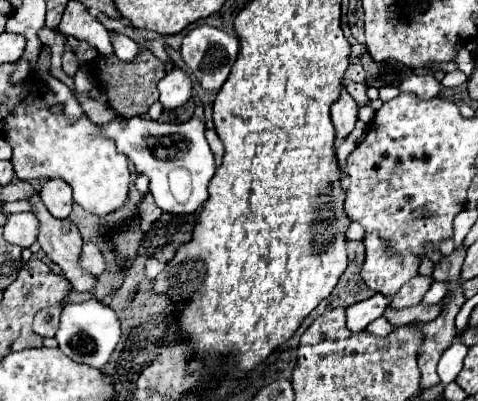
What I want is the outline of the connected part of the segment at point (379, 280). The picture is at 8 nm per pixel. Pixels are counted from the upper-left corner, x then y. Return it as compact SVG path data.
M369 234L363 238L367 254L365 266L361 270L363 280L371 290L381 292L385 296L395 296L399 288L419 274L419 258L411 254L387 254L385 244L377 234Z

